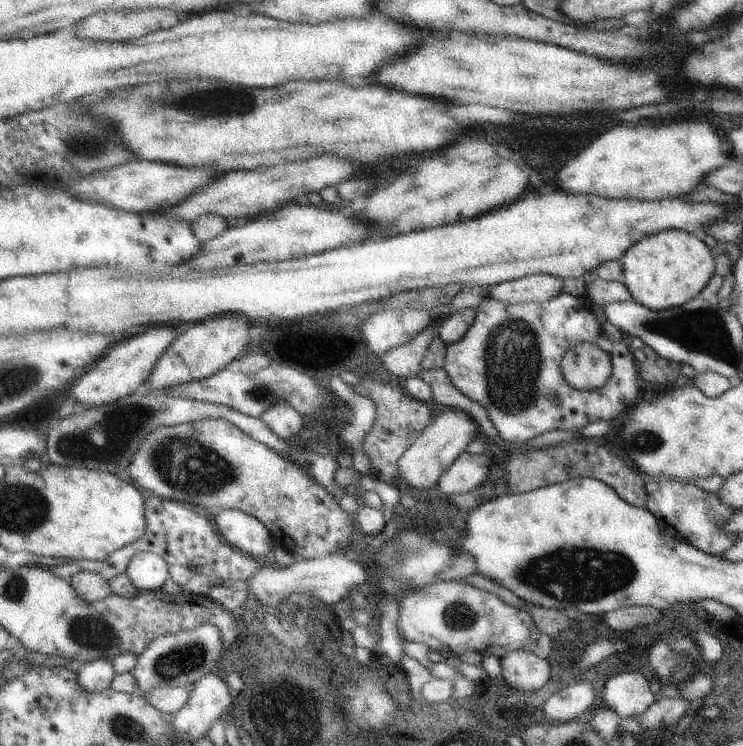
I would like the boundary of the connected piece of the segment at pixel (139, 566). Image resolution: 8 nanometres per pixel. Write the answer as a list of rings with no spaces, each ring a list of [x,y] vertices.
[[[138,552],[125,570],[130,582],[142,591],[162,589],[162,584],[169,578],[169,564],[159,554]]]

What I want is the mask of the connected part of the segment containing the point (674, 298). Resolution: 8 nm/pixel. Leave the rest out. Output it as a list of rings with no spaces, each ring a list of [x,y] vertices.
[[[662,230],[636,243],[623,254],[623,280],[632,299],[650,310],[673,309],[700,296],[714,276],[715,263],[703,237],[688,230]]]

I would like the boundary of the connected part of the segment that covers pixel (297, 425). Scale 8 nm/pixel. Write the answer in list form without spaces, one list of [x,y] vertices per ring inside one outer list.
[[[288,402],[274,404],[260,418],[276,436],[283,439],[292,439],[296,434],[300,434],[300,430],[304,428],[305,424],[302,416]]]

